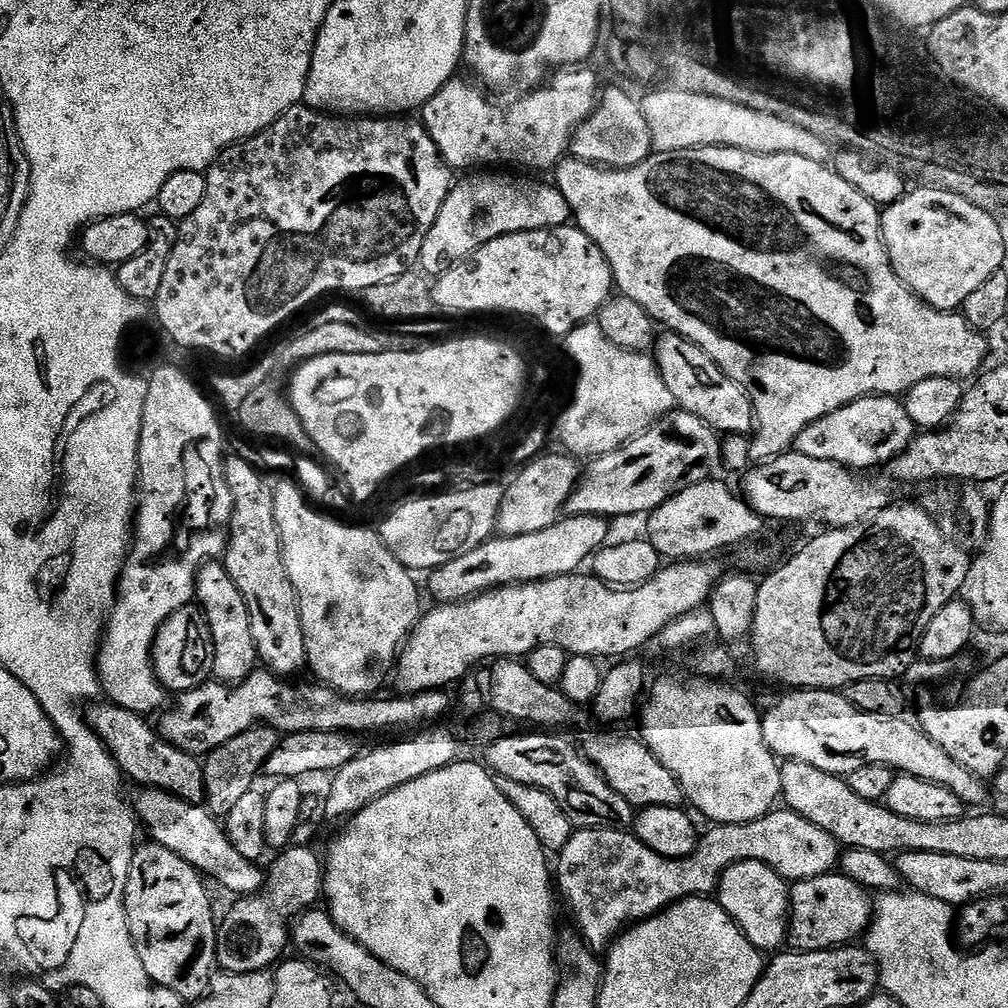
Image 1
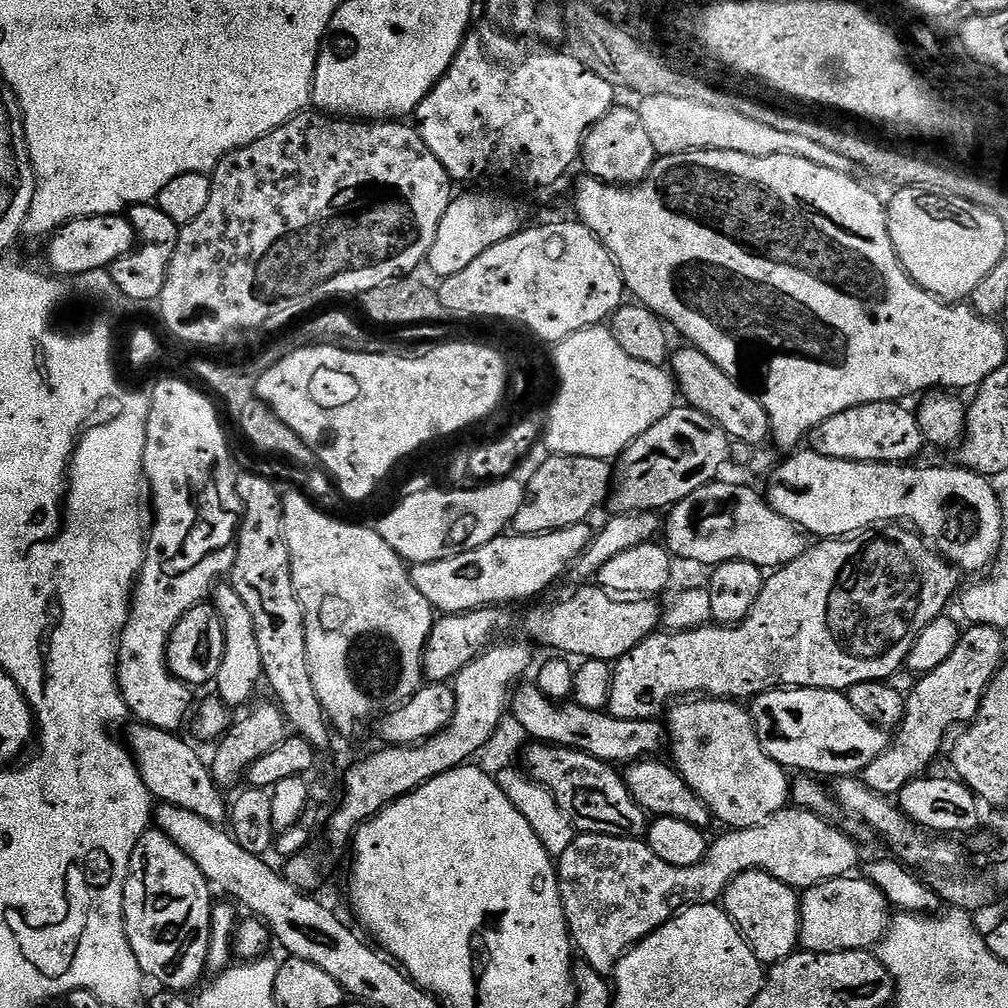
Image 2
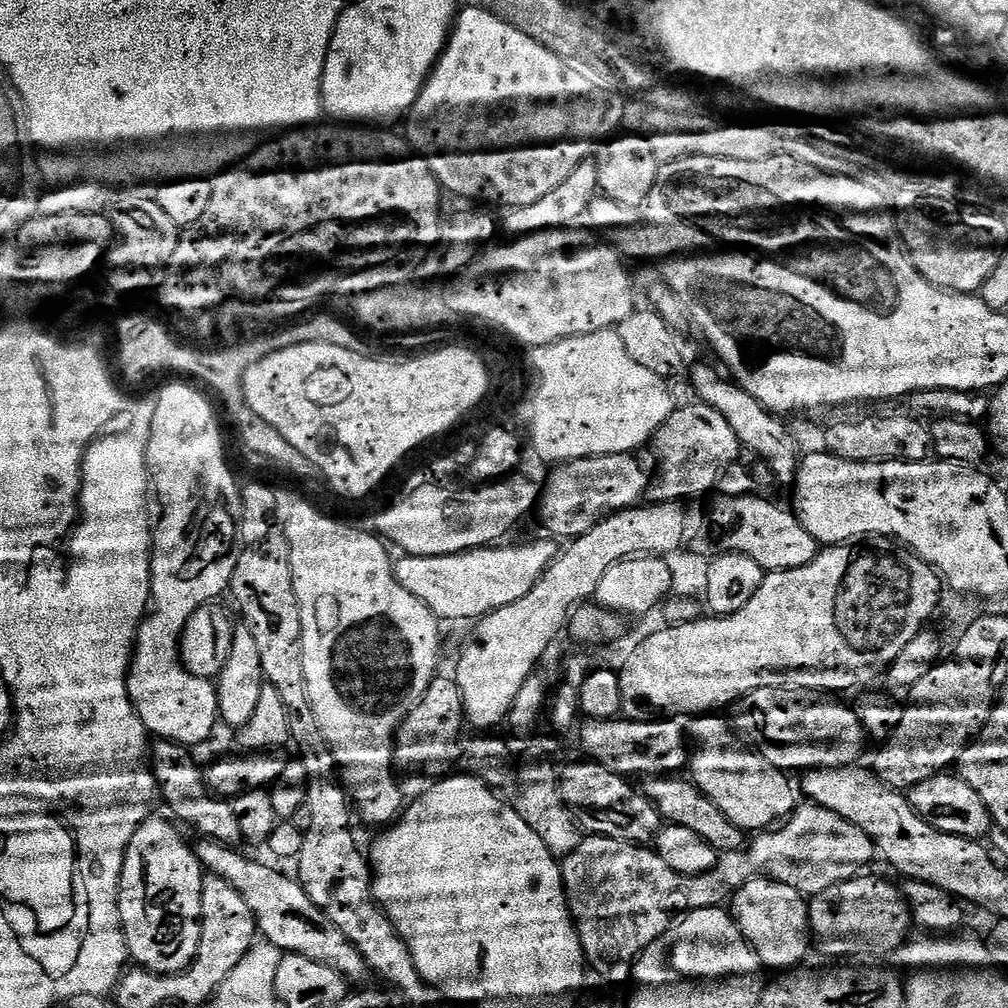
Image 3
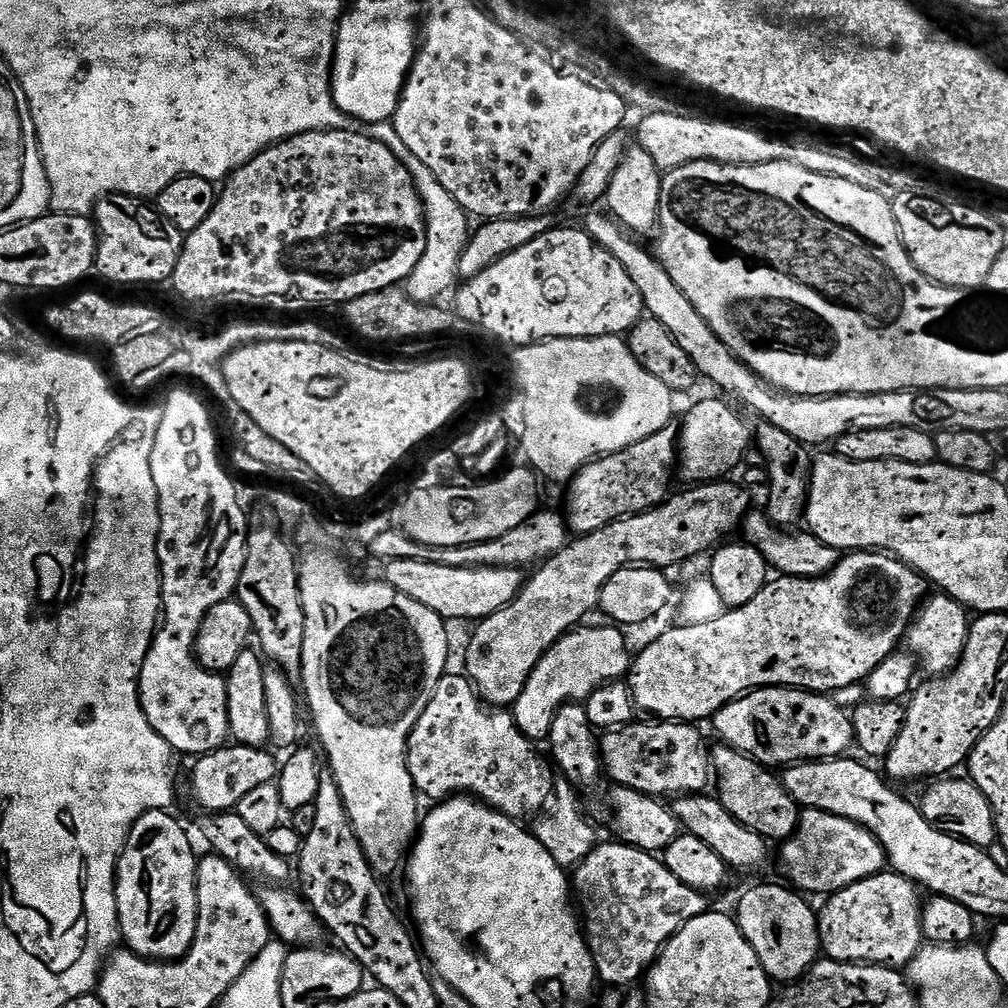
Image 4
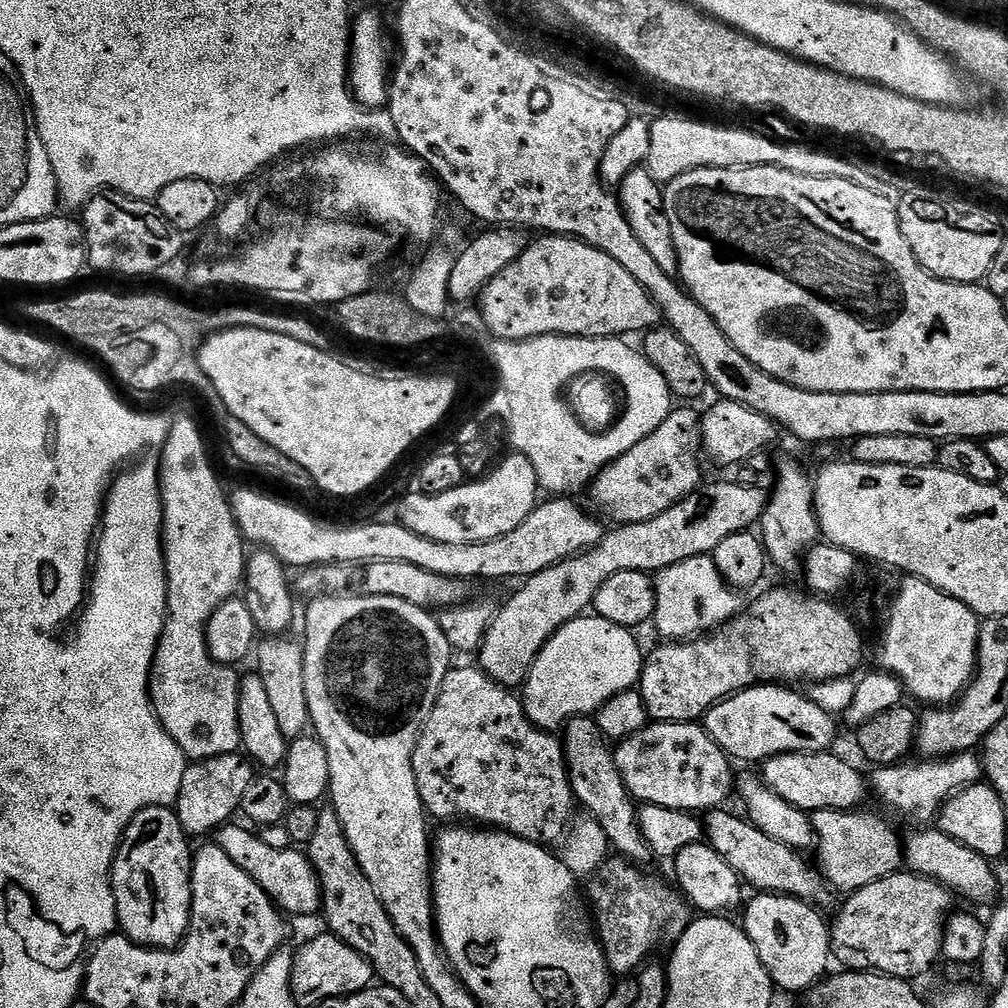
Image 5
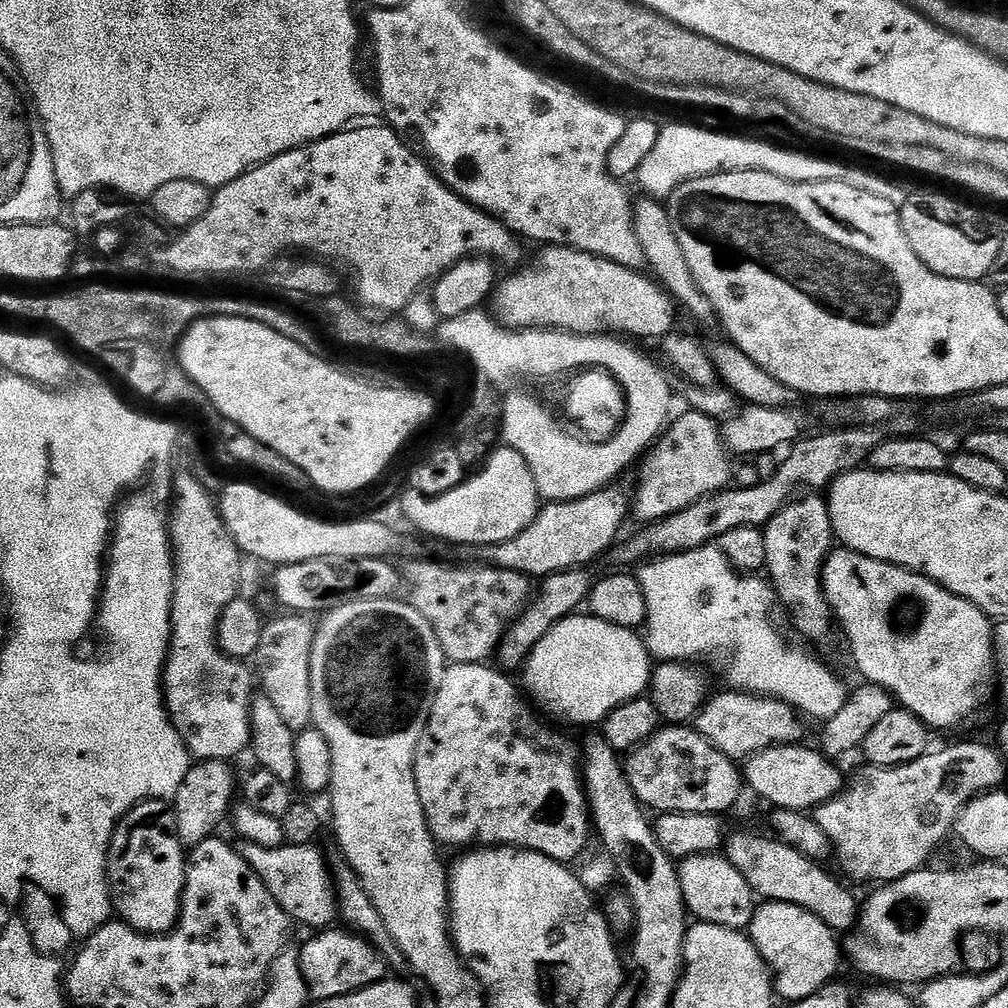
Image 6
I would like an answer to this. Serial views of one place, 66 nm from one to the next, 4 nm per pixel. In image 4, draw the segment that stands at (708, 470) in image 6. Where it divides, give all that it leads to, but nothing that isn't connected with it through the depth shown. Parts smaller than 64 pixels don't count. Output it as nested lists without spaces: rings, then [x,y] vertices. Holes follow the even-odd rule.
[[[670,423],[650,434],[650,438],[642,438],[642,442],[626,446],[626,450],[618,450],[613,456],[601,456],[581,468],[566,488],[569,529],[576,534],[602,530],[610,522],[637,516],[664,503],[673,491],[672,472],[674,476],[678,468],[679,438],[679,427]]]

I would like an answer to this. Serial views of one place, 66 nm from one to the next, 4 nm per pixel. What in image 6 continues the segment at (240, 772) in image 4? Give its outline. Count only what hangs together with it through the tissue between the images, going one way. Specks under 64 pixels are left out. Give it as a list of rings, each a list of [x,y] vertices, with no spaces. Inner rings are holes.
[[[202,760],[193,763],[192,768],[182,778],[182,786],[178,786],[178,794],[174,798],[176,814],[176,833],[185,849],[197,848],[203,840],[209,839],[212,832],[224,819],[228,820],[233,807],[232,795],[237,795],[238,780],[232,773],[233,765],[223,760]]]

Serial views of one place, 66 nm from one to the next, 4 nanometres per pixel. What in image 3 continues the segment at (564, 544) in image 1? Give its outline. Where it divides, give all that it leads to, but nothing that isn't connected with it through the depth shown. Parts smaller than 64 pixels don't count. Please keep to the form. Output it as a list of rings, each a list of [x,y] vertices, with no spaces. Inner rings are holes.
[[[552,538],[544,539],[548,540],[536,540],[533,544],[508,544],[509,542],[504,542],[499,546],[471,548],[469,552],[459,552],[453,556],[410,556],[404,554],[399,557],[401,560],[397,559],[395,561],[396,577],[402,582],[402,586],[406,586],[406,590],[410,590],[410,594],[414,594],[414,598],[418,598],[418,602],[425,604],[434,613],[437,620],[441,622],[447,622],[447,620],[472,620],[471,622],[476,622],[485,616],[489,616],[494,610],[502,610],[502,606],[510,606],[510,602],[518,602],[518,598],[522,598],[525,594],[530,594],[530,590],[534,590],[534,586],[544,576],[547,568],[556,561],[558,555],[557,541]]]

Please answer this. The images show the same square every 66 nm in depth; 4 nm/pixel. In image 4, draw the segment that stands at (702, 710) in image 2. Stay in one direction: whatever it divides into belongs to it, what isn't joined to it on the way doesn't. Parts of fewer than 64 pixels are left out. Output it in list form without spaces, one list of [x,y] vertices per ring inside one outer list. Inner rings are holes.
[[[727,746],[719,747],[713,747],[710,755],[712,767],[718,777],[714,788],[717,788],[715,791],[722,806],[726,806],[726,810],[730,810],[730,814],[734,814],[734,818],[738,818],[742,826],[754,830],[769,841],[783,842],[795,834],[802,809],[794,798],[790,798],[783,779],[777,773],[775,776],[771,767],[760,764],[746,753],[736,752]]]

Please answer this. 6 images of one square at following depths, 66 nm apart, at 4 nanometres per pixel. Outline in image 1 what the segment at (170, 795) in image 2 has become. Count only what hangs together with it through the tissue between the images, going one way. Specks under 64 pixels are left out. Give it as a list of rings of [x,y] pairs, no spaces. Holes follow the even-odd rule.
[[[92,702],[87,705],[87,722],[131,783],[133,780],[136,786],[166,790],[191,804],[205,803],[204,765],[197,757],[178,750],[178,746],[163,740],[159,731],[144,721],[147,719],[141,713],[126,710],[111,702],[100,703]]]

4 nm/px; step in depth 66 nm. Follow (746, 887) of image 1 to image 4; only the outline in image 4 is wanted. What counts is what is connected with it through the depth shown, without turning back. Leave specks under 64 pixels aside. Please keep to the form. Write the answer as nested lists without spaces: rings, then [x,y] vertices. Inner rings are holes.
[[[760,884],[757,888],[741,894],[740,905],[737,906],[736,912],[734,911],[736,925],[742,930],[746,942],[750,942],[754,954],[758,954],[758,962],[762,962],[768,979],[773,982],[799,980],[801,976],[805,976],[812,969],[812,965],[816,963],[822,952],[820,922],[817,913],[804,901],[807,899],[799,891],[788,888],[783,888],[780,884]]]

